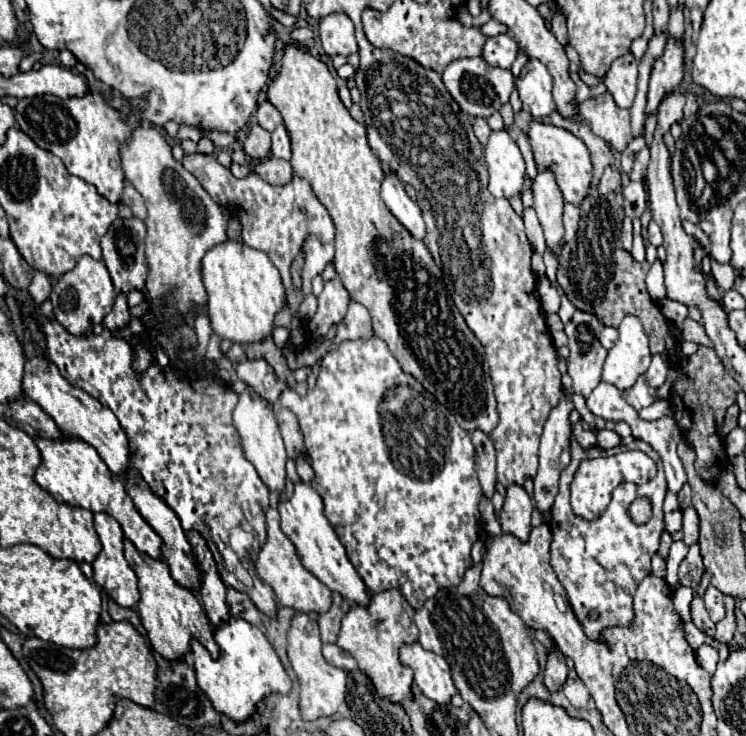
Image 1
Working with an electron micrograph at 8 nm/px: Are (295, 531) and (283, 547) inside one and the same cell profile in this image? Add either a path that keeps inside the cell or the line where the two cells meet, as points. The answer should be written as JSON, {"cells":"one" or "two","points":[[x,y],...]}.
{"cells":"two","points":[[279,500],[278,511],[282,533],[296,546],[296,551],[302,558],[304,567],[314,573],[333,592]]}

